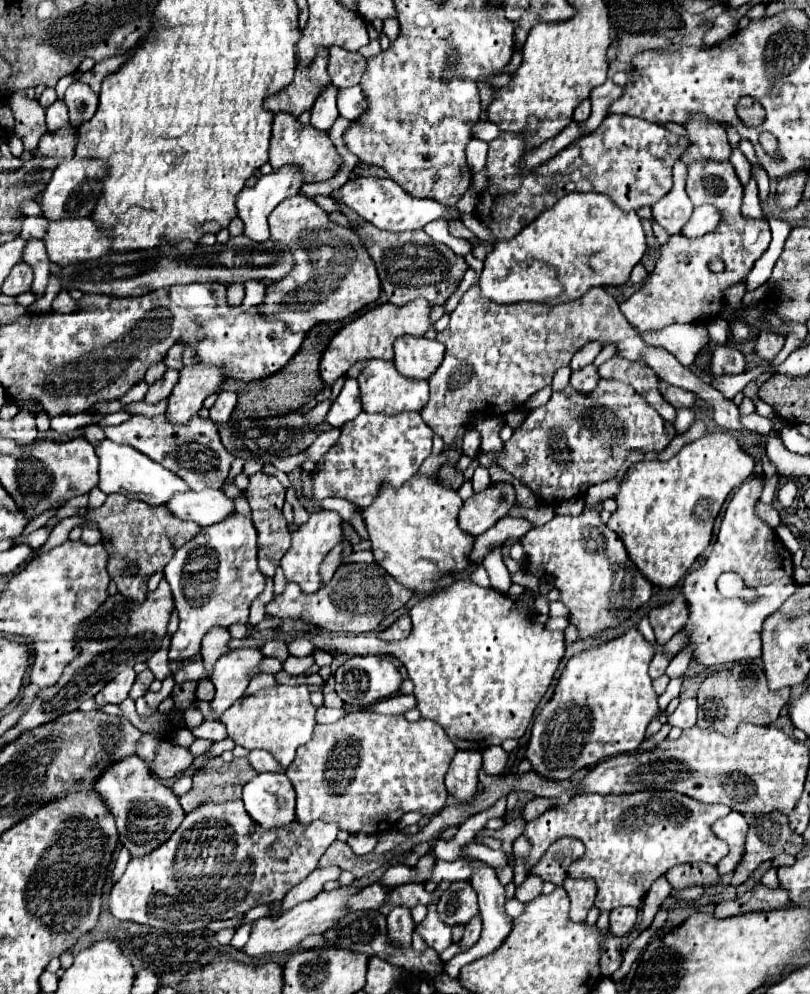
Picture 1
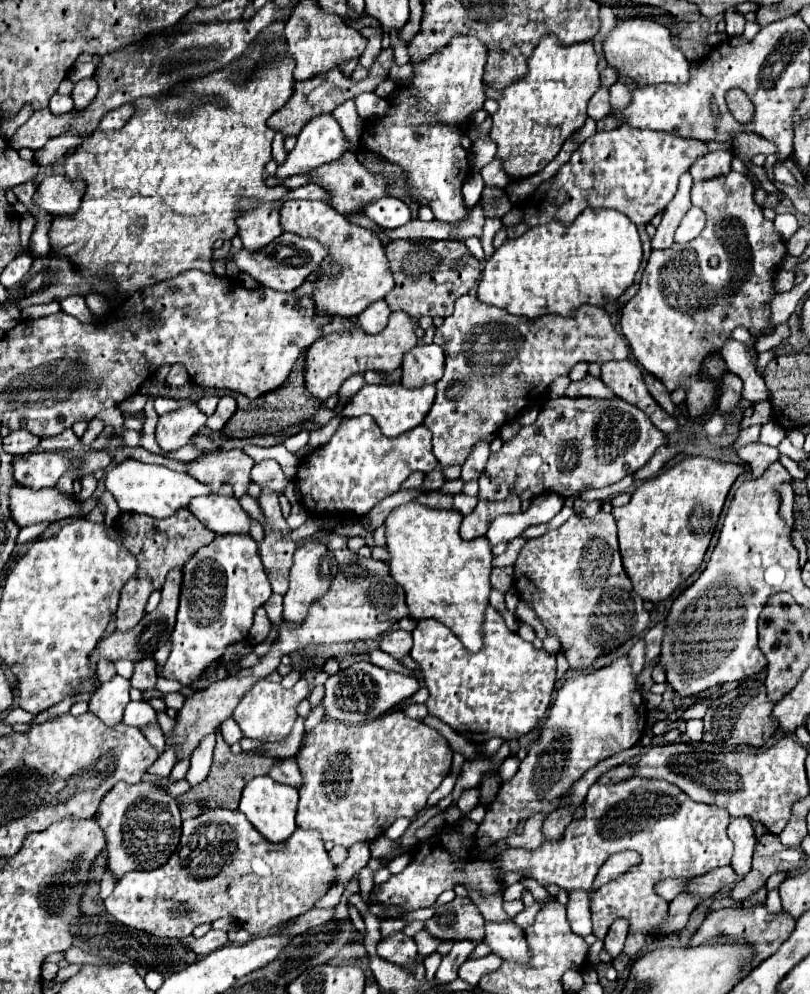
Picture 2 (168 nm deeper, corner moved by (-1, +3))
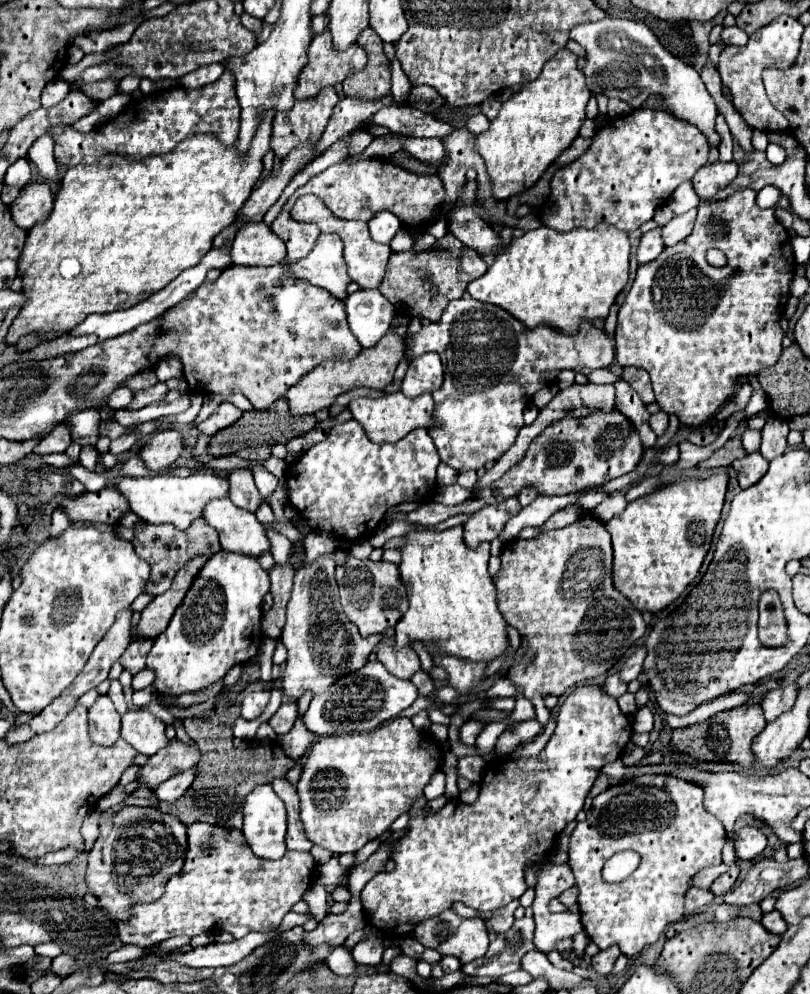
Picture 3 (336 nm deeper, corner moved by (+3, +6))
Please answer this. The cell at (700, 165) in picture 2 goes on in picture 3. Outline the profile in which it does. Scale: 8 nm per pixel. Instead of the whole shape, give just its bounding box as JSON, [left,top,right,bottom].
[692,162,738,200]

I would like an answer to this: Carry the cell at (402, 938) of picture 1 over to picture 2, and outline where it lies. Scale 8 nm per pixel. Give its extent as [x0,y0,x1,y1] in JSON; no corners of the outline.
[376,931,416,965]

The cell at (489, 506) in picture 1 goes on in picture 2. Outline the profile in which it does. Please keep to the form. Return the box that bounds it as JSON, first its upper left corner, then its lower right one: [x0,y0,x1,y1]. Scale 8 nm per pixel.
[460,495,520,539]

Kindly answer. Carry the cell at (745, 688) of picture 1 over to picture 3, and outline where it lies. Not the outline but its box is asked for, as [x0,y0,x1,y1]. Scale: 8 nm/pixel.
[672,706,766,768]

